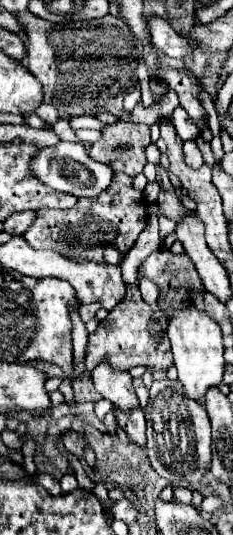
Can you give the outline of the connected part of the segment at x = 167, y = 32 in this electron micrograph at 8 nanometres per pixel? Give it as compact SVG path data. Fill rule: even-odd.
M149 19L151 29L151 43L169 57L185 57L193 53L193 45L187 37L179 35L167 21L163 19Z

